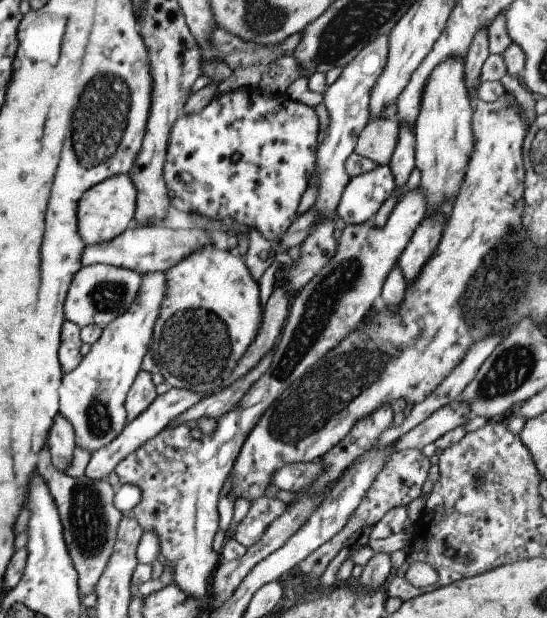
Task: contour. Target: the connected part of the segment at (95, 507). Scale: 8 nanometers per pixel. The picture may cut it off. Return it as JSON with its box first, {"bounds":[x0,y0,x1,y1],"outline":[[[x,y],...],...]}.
{"bounds":[37,443,125,600],"outline":[[[48,443],[40,453],[37,471],[44,478],[44,482],[48,484],[50,494],[56,502],[60,522],[64,528],[64,542],[66,542],[68,554],[70,554],[72,564],[78,573],[78,594],[80,594],[80,600],[83,600],[85,595],[95,590],[96,583],[100,580],[102,572],[114,552],[118,527],[125,514],[114,506],[116,491],[107,478],[92,480],[85,474],[72,478],[72,476],[60,472],[52,464]]]}

